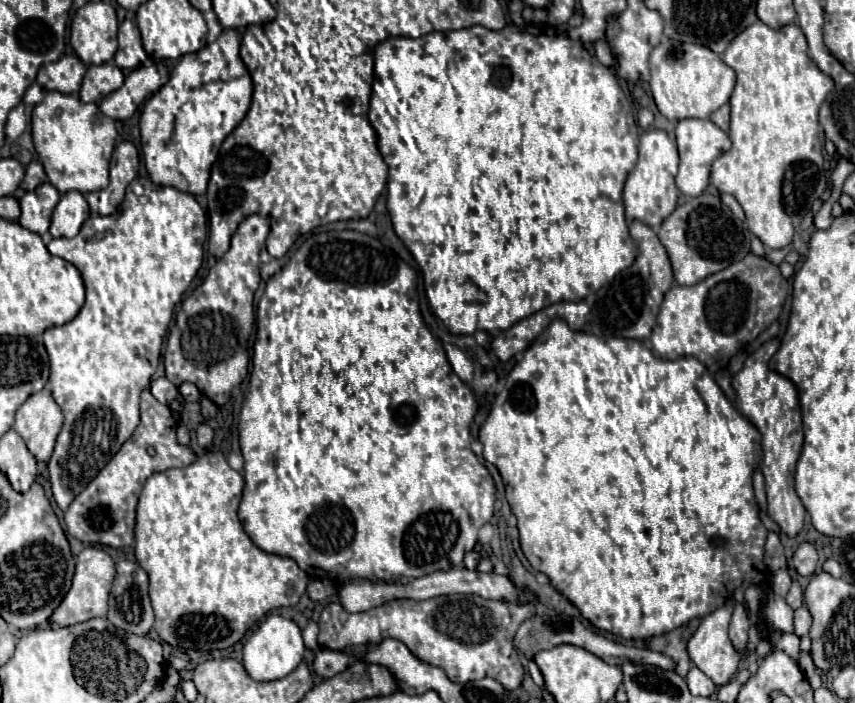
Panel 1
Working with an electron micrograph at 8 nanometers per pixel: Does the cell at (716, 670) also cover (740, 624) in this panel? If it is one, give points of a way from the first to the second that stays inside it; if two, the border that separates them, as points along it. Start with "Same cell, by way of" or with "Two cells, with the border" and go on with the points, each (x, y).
Two cells, with the border (734, 603), (733, 615), (729, 624), (729, 636), (731, 642), (733, 643), (733, 646), (742, 654)

